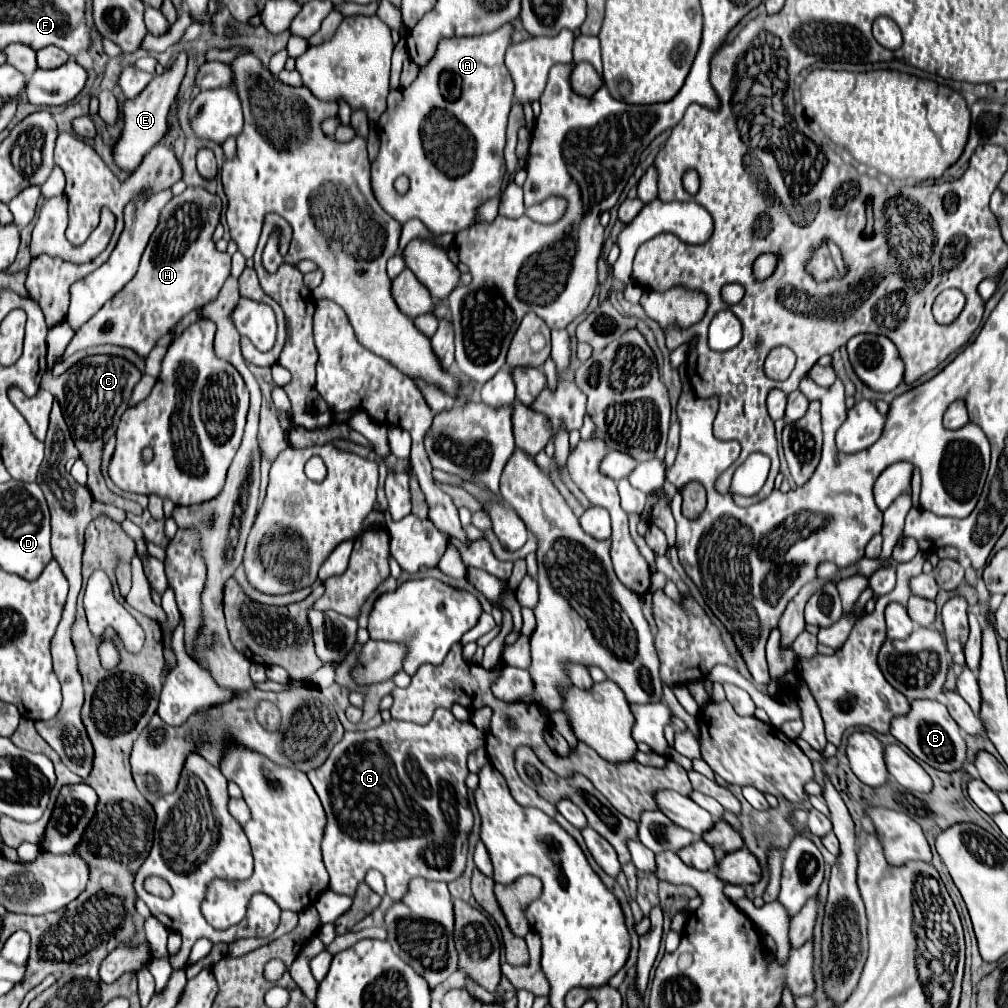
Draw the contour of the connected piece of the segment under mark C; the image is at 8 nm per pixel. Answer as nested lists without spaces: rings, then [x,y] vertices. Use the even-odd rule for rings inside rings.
[[[88,356],[62,376],[42,380],[42,388],[46,388],[58,400],[72,432],[74,444],[82,452],[82,460],[86,464],[102,464],[102,436],[104,432],[116,432],[120,416],[126,412],[128,400],[132,398],[132,390],[140,382],[140,378],[140,370],[122,358]]]

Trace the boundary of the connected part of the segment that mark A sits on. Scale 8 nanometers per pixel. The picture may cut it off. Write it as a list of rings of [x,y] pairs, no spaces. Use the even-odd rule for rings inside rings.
[[[504,24],[502,28],[498,28],[492,34],[482,34],[476,38],[446,38],[444,42],[440,42],[432,62],[424,68],[420,68],[418,78],[408,86],[408,88],[398,88],[396,92],[390,92],[388,98],[388,110],[380,116],[378,120],[378,136],[380,136],[380,152],[378,158],[372,162],[372,188],[376,190],[376,200],[380,202],[380,206],[384,206],[384,210],[396,218],[400,224],[408,222],[410,218],[418,218],[422,220],[428,230],[436,236],[440,234],[456,234],[468,226],[472,226],[476,222],[478,216],[478,208],[490,200],[496,198],[502,190],[504,184],[504,176],[506,176],[506,160],[504,160],[504,146],[506,146],[506,124],[508,124],[508,114],[512,108],[512,100],[514,100],[514,82],[512,76],[508,74],[508,70],[504,68],[504,54],[508,50],[508,46],[512,44],[512,34],[514,34],[514,26],[512,24]],[[398,176],[408,176],[410,178],[410,190],[406,194],[398,194],[394,190],[394,180]]]

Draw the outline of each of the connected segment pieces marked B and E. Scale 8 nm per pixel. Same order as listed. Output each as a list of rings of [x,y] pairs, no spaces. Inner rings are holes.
[[[912,700],[910,712],[892,720],[890,734],[898,742],[902,742],[918,760],[930,764],[932,768],[954,772],[960,770],[966,760],[966,742],[960,734],[960,726],[952,720],[946,706],[938,700]]]
[[[182,50],[182,52],[178,52],[172,66],[168,66],[164,70],[162,76],[154,78],[138,98],[126,100],[126,104],[122,106],[124,128],[122,128],[122,138],[114,146],[114,160],[122,170],[132,172],[140,164],[144,154],[148,154],[148,150],[152,150],[152,146],[156,146],[164,138],[164,134],[166,134],[166,116],[168,116],[168,110],[170,110],[170,106],[176,98],[180,82],[186,74],[186,64],[188,64],[188,52]]]

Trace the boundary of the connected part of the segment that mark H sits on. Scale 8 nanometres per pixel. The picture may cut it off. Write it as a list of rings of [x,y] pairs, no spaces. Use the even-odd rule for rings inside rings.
[[[196,188],[188,200],[186,194],[174,196],[160,212],[158,226],[142,254],[136,276],[74,334],[54,364],[64,362],[78,350],[100,344],[130,348],[140,358],[146,358],[158,340],[170,334],[186,314],[214,302],[232,268],[230,256],[218,252],[212,242],[212,234],[220,222],[220,210],[220,198],[204,188]]]

